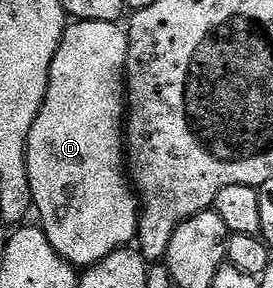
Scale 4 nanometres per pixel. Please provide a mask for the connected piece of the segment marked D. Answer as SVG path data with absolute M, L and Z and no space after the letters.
M74 20L66 28L63 39L59 43L59 51L55 51L55 59L51 59L49 86L43 107L31 127L29 142L25 148L27 155L27 175L31 183L31 201L37 204L37 213L41 216L39 227L51 239L51 247L64 261L74 267L88 267L107 259L116 249L123 249L134 244L137 235L137 219L139 216L139 198L127 176L127 146L123 140L123 126L127 120L127 86L125 84L125 64L129 50L128 32L118 22Z

